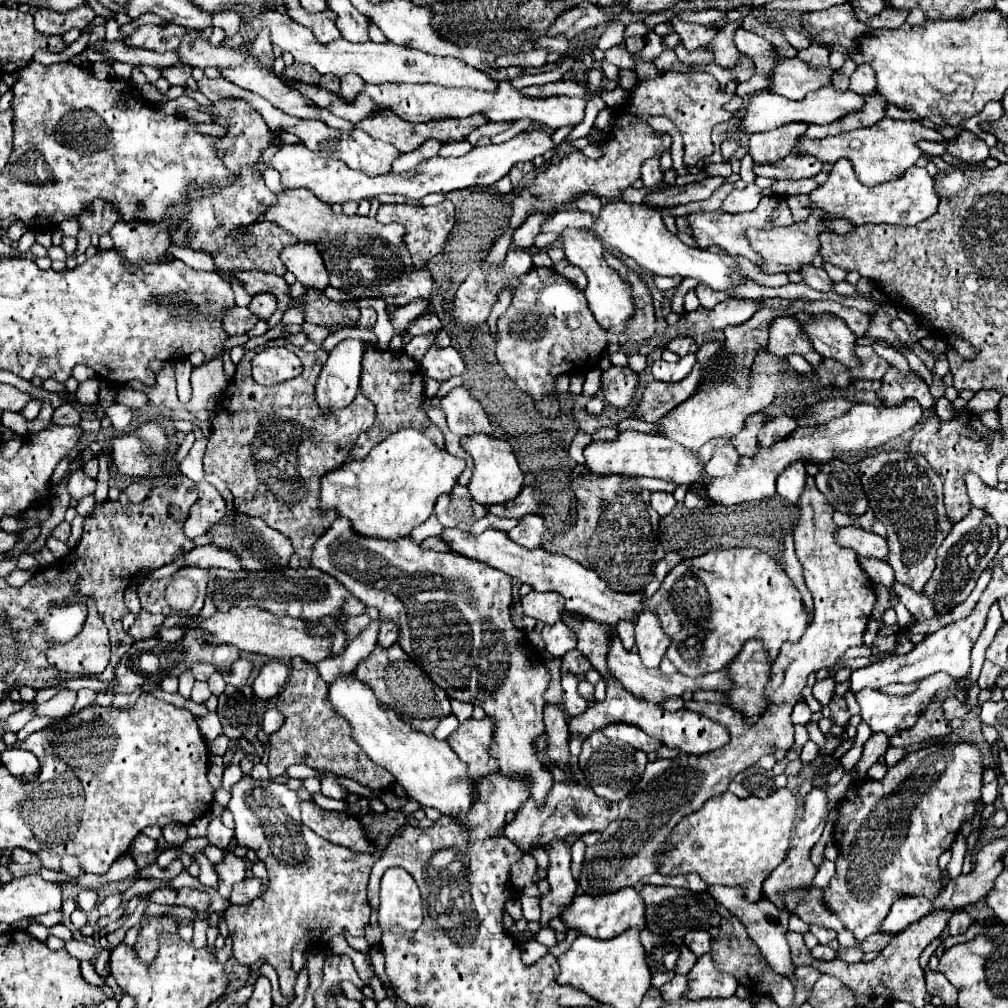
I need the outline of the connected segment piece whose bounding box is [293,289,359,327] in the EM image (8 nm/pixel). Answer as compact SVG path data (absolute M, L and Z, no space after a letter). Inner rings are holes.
M307 289L303 299L293 299L293 305L297 303L307 303L307 323L315 323L315 325L325 325L325 327L333 327L333 325L353 325L355 319L359 317L359 309L355 307L343 307L337 301L331 301L325 297L325 293L317 293L317 289Z

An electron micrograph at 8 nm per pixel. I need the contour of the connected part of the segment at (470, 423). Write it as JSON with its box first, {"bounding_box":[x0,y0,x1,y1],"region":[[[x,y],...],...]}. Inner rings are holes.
{"bounding_box":[439,387,493,437],"region":[[[455,387],[445,397],[441,397],[439,409],[445,413],[449,429],[459,437],[475,433],[493,433],[483,407],[467,393],[465,387]]]}

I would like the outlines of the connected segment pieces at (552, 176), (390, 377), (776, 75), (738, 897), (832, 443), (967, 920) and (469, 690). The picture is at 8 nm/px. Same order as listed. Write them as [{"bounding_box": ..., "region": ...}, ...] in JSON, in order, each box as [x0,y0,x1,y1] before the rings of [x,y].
[{"bounding_box":[481,71,735,273],"region":[[[665,71],[659,73],[655,79],[643,79],[639,81],[627,101],[619,109],[613,109],[613,125],[601,143],[603,155],[599,159],[587,159],[581,151],[573,151],[565,155],[559,163],[545,165],[527,185],[519,191],[519,195],[513,201],[511,217],[509,217],[509,229],[495,241],[495,245],[489,249],[487,257],[481,261],[481,269],[485,273],[491,271],[493,265],[501,265],[505,259],[505,249],[511,245],[511,235],[517,227],[521,227],[529,215],[533,213],[555,213],[561,207],[567,207],[575,203],[581,195],[597,195],[603,203],[609,201],[621,201],[623,191],[631,187],[639,177],[639,167],[653,157],[661,157],[665,151],[663,147],[663,133],[655,131],[647,121],[655,115],[665,115],[675,123],[675,127],[681,131],[683,143],[685,143],[685,165],[693,167],[697,161],[705,155],[709,155],[711,149],[711,129],[717,123],[729,121],[731,113],[723,107],[731,101],[735,95],[735,81],[727,85],[725,95],[719,91],[719,83],[713,75],[705,71]]]},{"bounding_box":[351,346,445,459],"region":[[[373,346],[369,347],[363,355],[363,373],[361,373],[361,393],[371,399],[375,403],[377,409],[377,419],[373,429],[369,429],[367,433],[363,433],[363,437],[357,439],[351,455],[355,459],[363,459],[377,443],[381,443],[383,439],[387,439],[391,433],[403,429],[403,427],[411,427],[421,431],[423,435],[427,435],[429,439],[433,439],[439,447],[443,447],[445,439],[443,433],[429,421],[429,417],[425,413],[421,413],[419,401],[423,399],[423,369],[419,365],[419,361],[413,361],[405,351],[382,351]]]},{"bounding_box":[771,59,835,99],"region":[[[777,59],[777,67],[771,73],[771,91],[787,99],[803,99],[807,93],[831,85],[835,71],[827,67],[811,67],[801,59]]]},{"bounding_box":[707,885,795,979],"region":[[[707,885],[709,895],[721,903],[725,909],[729,909],[745,927],[749,937],[757,943],[757,947],[761,949],[761,955],[765,957],[765,961],[771,965],[771,969],[787,979],[795,979],[795,965],[791,961],[791,949],[787,945],[787,919],[789,913],[787,911],[779,911],[771,901],[761,899],[757,903],[747,901],[745,897],[745,887],[743,885]]]},{"bounding_box":[703,401,923,505],"region":[[[905,401],[897,407],[875,407],[867,403],[853,405],[845,415],[831,419],[825,425],[817,427],[799,427],[793,437],[785,441],[777,441],[777,445],[771,445],[767,449],[759,449],[759,453],[749,459],[741,457],[737,473],[733,477],[719,477],[719,479],[705,479],[703,487],[707,491],[707,497],[715,503],[723,505],[735,505],[743,501],[755,501],[763,497],[775,495],[775,481],[785,471],[785,465],[791,465],[793,461],[809,461],[809,463],[829,463],[833,459],[839,459],[839,453],[843,455],[859,455],[867,453],[879,445],[885,445],[889,439],[901,435],[903,431],[911,429],[919,419],[923,417],[921,407],[917,401]]]},{"bounding_box":[949,909,971,935],"region":[[[959,909],[959,911],[955,911],[953,917],[949,919],[949,933],[951,933],[951,935],[965,933],[969,925],[971,925],[971,917],[969,917],[963,909]]]},{"bounding_box":[311,517,553,805],"region":[[[337,517],[325,535],[317,539],[311,565],[331,577],[337,577],[337,581],[341,581],[365,605],[379,609],[379,619],[372,620],[367,629],[349,642],[342,654],[317,663],[321,679],[325,683],[333,683],[337,677],[349,675],[361,659],[366,659],[373,652],[381,623],[387,619],[395,621],[399,625],[399,645],[403,651],[431,677],[435,685],[445,689],[449,699],[481,705],[489,717],[495,715],[495,739],[491,745],[493,757],[501,761],[501,771],[507,773],[507,777],[523,779],[529,785],[529,797],[541,805],[553,787],[553,777],[547,767],[539,763],[535,751],[537,737],[543,735],[543,707],[547,703],[543,695],[551,683],[551,675],[543,659],[529,649],[527,639],[523,637],[525,633],[511,623],[511,577],[481,561],[473,561],[451,551],[425,551],[409,537],[397,541],[361,537],[345,517]]]}]

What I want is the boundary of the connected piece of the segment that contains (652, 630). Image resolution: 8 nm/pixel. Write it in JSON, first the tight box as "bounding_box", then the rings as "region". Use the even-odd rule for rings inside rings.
{"bounding_box":[635,609,669,667],"region":[[[643,609],[635,623],[635,639],[639,657],[647,667],[659,667],[661,657],[669,647],[669,635],[661,629],[661,619],[655,611]]]}

